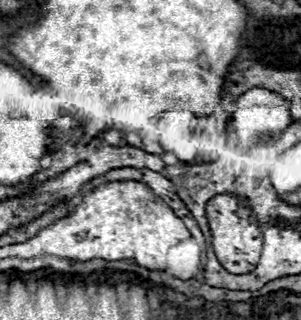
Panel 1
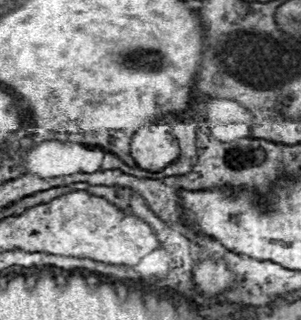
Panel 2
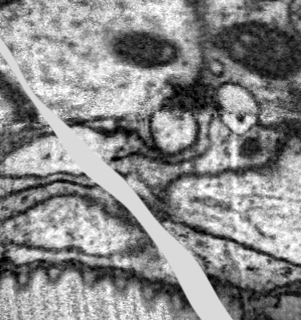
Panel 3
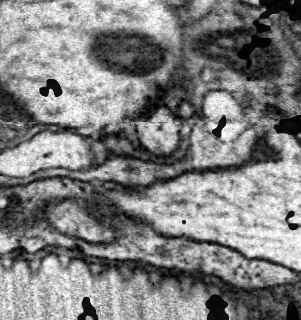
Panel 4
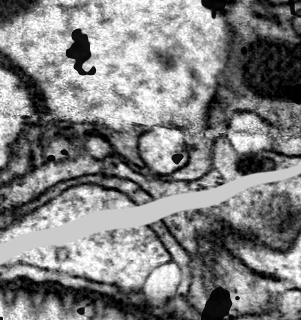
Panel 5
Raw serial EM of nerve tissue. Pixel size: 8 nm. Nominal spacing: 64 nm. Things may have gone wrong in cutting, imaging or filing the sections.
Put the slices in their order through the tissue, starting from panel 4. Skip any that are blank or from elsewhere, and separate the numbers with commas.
4, 3, 2, 5, 1

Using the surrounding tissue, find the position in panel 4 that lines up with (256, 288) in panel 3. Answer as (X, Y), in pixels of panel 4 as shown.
(250, 292)

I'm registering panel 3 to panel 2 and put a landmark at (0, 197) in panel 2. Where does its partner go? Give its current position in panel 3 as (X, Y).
(0, 195)

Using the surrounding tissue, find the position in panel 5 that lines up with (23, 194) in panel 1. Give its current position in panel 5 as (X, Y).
(3, 195)

